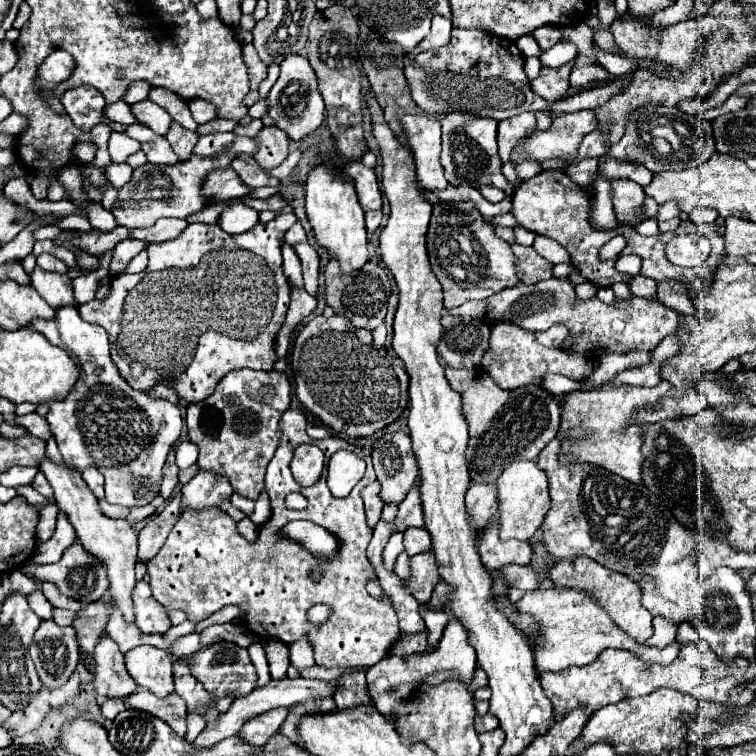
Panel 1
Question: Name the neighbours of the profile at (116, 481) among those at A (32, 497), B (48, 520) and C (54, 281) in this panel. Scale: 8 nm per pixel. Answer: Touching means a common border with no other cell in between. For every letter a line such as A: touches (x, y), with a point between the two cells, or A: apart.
A: apart
B: apart
C: touches (65, 305)

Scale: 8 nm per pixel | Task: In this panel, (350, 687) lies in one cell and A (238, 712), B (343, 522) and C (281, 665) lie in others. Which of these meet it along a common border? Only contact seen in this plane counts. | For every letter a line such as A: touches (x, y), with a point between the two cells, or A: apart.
A: touches (336, 688)
B: touches (359, 666)
C: apart

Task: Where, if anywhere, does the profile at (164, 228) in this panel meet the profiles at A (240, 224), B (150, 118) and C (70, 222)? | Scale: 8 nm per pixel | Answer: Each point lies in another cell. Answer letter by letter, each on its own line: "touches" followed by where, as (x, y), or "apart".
A: apart
B: apart
C: apart

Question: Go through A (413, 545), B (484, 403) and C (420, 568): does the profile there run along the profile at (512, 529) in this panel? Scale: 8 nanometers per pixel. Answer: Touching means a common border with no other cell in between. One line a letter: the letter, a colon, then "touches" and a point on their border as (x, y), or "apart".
A: apart
B: touches (512, 463)
C: apart

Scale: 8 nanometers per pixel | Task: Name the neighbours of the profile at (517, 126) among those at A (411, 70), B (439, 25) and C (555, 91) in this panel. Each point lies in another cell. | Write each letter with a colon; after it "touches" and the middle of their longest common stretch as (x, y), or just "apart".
A: touches (517, 115)
B: apart
C: apart

